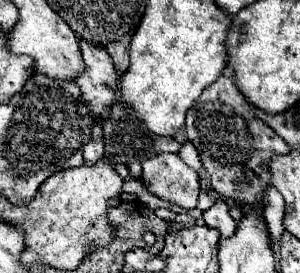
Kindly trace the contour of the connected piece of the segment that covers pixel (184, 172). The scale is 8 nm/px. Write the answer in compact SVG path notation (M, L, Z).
M159 154L141 162L143 184L157 198L169 200L185 210L197 208L199 176L177 154Z

